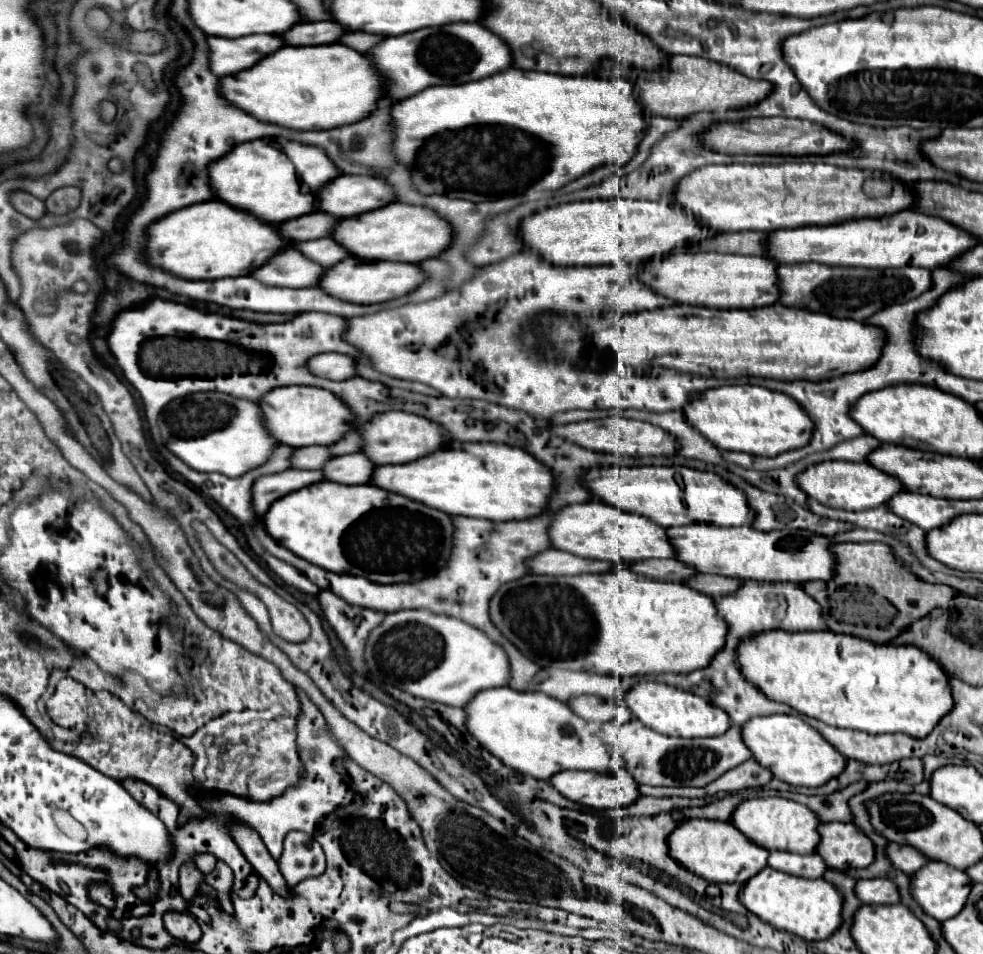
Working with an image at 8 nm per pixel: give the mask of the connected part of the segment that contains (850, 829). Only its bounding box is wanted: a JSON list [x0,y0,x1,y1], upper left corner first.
[816,823,874,869]

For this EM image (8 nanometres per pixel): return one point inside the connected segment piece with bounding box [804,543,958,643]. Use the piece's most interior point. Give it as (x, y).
(872, 592)

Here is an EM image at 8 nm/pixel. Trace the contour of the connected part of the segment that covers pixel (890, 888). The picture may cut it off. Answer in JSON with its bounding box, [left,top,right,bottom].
[856,879,900,905]

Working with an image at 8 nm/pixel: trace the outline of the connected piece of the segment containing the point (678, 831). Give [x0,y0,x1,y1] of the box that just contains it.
[668,819,770,883]

